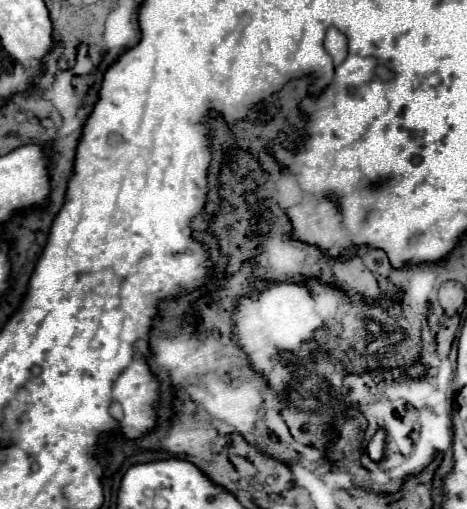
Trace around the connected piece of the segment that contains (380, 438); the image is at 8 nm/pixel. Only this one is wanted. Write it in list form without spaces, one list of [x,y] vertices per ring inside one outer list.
[[[382,430],[368,442],[366,450],[368,450],[372,460],[380,460],[384,456],[384,432]]]

